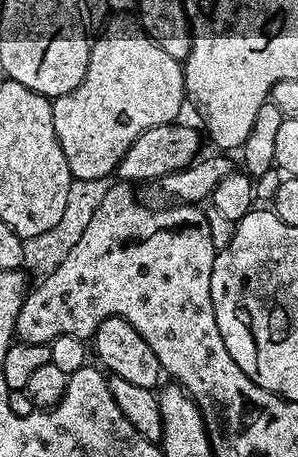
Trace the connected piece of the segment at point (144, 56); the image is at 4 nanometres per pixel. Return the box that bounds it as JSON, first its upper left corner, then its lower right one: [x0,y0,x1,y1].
[52,17,187,183]

